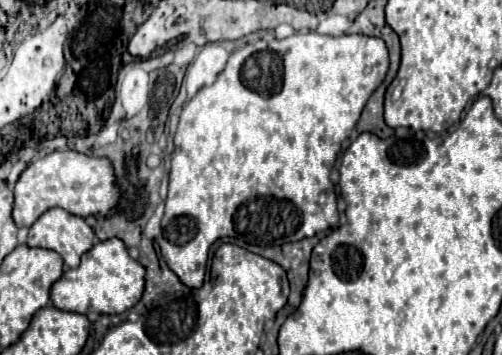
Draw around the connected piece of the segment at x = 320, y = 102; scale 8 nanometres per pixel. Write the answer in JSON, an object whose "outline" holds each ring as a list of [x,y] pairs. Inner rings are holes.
{"outline":[[[317,31],[309,33],[295,33],[287,39],[259,39],[255,43],[247,43],[241,49],[235,49],[225,65],[225,69],[217,75],[215,83],[201,87],[195,97],[191,97],[181,111],[177,131],[173,135],[175,149],[171,153],[171,167],[169,167],[169,193],[165,201],[165,215],[163,215],[163,235],[171,243],[171,247],[161,247],[161,255],[169,269],[187,285],[187,287],[199,287],[203,285],[209,257],[209,247],[223,237],[237,237],[251,245],[283,245],[291,241],[299,241],[305,237],[313,237],[321,231],[327,231],[331,227],[339,225],[339,213],[337,213],[337,199],[333,191],[333,183],[329,179],[329,173],[333,169],[337,151],[341,149],[341,143],[351,135],[353,127],[359,121],[359,115],[371,97],[371,93],[379,87],[379,83],[385,79],[385,73],[389,69],[389,53],[387,45],[379,37],[367,37],[367,35],[319,35]]]}

